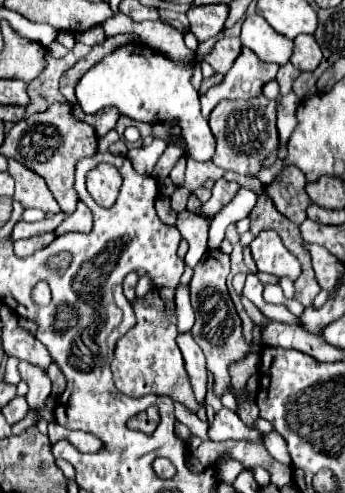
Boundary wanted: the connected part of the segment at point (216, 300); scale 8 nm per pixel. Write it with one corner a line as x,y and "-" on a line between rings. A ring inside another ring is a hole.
208,249
200,263
194,269
194,277
190,283
190,301
196,313
196,323
192,327
192,337
200,345
200,349
206,355
206,367
214,375
214,391
220,397
226,389
230,389
230,375
228,365
232,361
242,359
246,353
256,351
260,353
260,345
250,345
242,339
242,323
240,317
232,305
232,299
226,289
224,275
230,273
230,257
218,249
-
228,259
228,263
224,263

